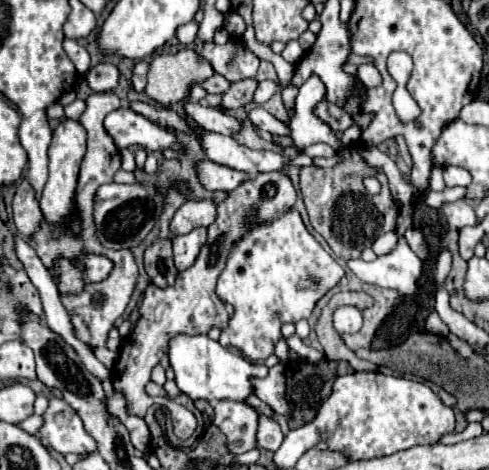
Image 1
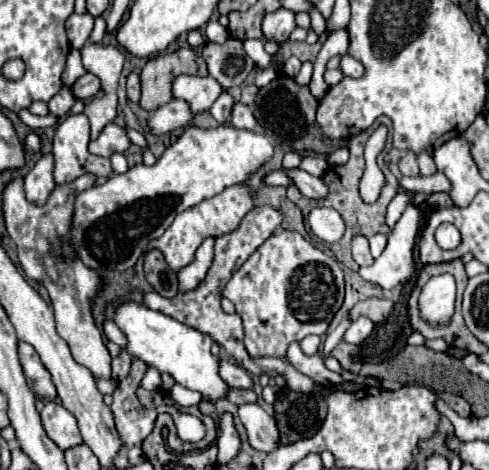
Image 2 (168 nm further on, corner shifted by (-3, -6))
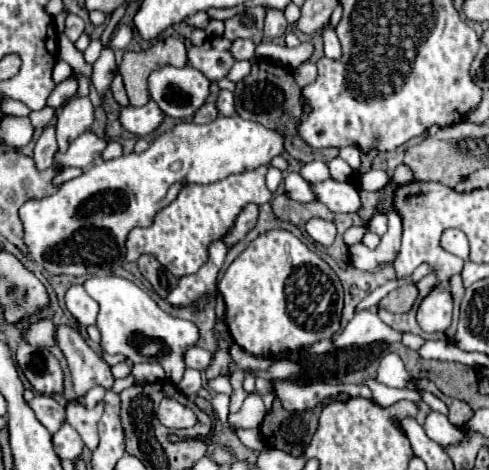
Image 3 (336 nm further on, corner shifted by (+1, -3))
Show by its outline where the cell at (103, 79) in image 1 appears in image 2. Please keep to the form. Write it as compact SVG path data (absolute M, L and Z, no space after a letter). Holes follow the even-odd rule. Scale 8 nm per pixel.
M90 72L84 74L80 80L76 80L72 84L72 94L74 98L82 98L82 100L88 100L92 96L96 96L100 92L100 78L98 76L92 76Z

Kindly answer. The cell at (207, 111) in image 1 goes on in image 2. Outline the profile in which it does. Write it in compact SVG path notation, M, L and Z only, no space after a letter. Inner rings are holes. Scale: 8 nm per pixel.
M172 100L166 106L160 106L152 112L148 126L152 134L164 134L176 128L186 128L188 124L192 124L192 120L194 116L188 104L184 104L184 100Z

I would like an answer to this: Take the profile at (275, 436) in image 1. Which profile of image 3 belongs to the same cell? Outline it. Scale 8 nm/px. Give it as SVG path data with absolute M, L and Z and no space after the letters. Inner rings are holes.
M218 375L218 377L210 379L208 385L210 385L210 389L216 391L216 393L226 393L226 395L232 393L232 387L230 387L230 381L228 381L226 375Z

